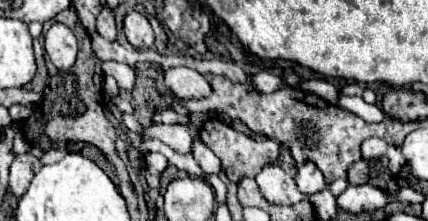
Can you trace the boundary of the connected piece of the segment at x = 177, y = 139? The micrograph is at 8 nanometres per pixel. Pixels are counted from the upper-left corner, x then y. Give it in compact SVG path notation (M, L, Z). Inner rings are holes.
M124 114L122 120L124 120L124 126L128 130L136 132L140 140L158 138L164 144L168 144L172 150L176 150L178 154L188 154L192 140L198 136L198 128L194 128L192 124L188 124L188 126L178 126L178 124L176 126L164 126L164 124L160 124L160 128L158 126L142 126L130 114Z

